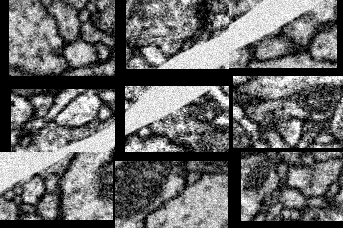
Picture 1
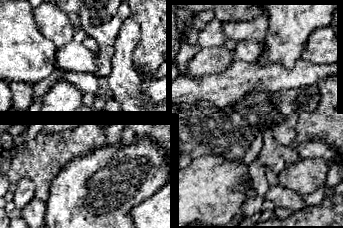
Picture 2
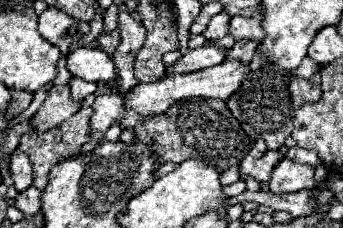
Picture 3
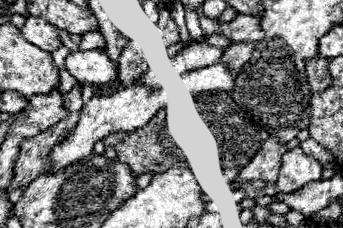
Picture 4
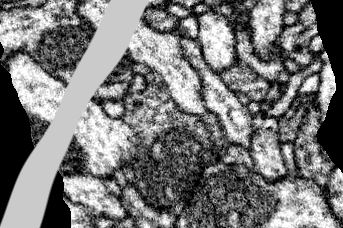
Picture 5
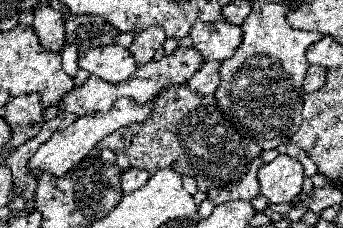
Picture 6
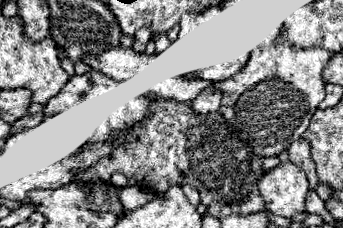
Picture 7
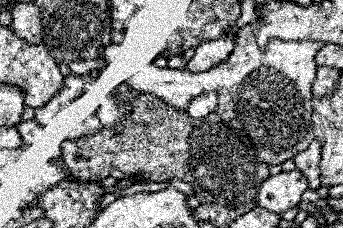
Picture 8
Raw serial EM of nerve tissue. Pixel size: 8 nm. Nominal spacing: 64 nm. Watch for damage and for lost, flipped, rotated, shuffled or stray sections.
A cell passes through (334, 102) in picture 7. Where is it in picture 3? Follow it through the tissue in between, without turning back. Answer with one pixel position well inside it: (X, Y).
(303, 90)

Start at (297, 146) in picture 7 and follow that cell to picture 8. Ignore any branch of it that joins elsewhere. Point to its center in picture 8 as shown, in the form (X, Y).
(307, 162)

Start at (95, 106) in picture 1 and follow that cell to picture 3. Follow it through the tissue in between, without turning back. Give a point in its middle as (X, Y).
(58, 106)

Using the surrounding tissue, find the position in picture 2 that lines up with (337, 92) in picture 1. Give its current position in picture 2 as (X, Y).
(320, 92)

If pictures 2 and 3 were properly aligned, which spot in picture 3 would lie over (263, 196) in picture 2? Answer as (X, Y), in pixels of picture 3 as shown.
(256, 199)

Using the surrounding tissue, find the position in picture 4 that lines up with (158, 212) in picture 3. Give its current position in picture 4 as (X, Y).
(155, 214)

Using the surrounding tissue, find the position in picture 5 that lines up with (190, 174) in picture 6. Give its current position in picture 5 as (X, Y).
(132, 155)

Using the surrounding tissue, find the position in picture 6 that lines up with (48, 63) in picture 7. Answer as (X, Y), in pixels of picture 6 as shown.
(52, 69)

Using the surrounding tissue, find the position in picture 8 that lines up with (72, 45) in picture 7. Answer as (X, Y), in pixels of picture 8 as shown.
(66, 43)

